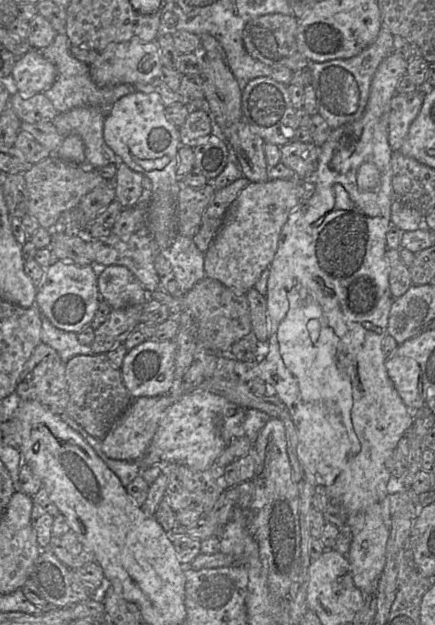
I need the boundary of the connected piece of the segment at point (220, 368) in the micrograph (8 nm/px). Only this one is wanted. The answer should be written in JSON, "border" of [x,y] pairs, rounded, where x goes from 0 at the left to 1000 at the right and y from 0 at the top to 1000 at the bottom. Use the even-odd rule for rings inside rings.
{"border":[[[903,83],[897,90],[885,93],[867,109],[851,138],[851,150],[844,168],[832,186],[814,195],[793,198],[779,205],[766,206],[759,218],[747,229],[736,235],[733,251],[729,258],[726,272],[720,282],[720,291],[724,294],[722,310],[706,322],[692,322],[664,344],[655,360],[651,362],[634,405],[618,426],[618,442],[614,450],[611,466],[611,496],[614,496],[614,530],[616,530],[616,562],[609,573],[598,579],[554,579],[543,576],[526,576],[503,565],[476,565],[476,560],[464,554],[453,554],[448,558],[448,576],[437,584],[434,590],[423,598],[418,610],[430,614],[462,614],[464,610],[478,605],[517,605],[533,610],[547,610],[554,613],[570,613],[584,606],[600,606],[609,616],[621,616],[630,621],[634,632],[646,643],[655,648],[662,661],[669,667],[671,677],[678,683],[685,701],[685,726],[692,736],[701,741],[703,747],[715,757],[729,763],[729,771],[743,774],[763,800],[777,802],[798,818],[795,845],[807,854],[807,870],[795,891],[802,899],[805,917],[811,926],[814,936],[830,944],[830,947],[862,947],[864,936],[887,899],[887,872],[897,858],[897,832],[885,832],[878,824],[878,803],[890,795],[892,773],[899,765],[894,750],[890,749],[890,738],[901,731],[901,726],[917,707],[917,704],[933,698],[933,691],[947,685],[952,677],[949,659],[936,653],[913,624],[906,619],[901,608],[897,606],[885,579],[887,571],[880,563],[880,544],[890,536],[892,510],[901,483],[897,458],[894,458],[894,422],[885,411],[890,402],[887,394],[887,374],[899,358],[899,328],[906,315],[901,302],[901,266],[899,253],[903,242],[897,237],[892,227],[892,203],[897,186],[897,163],[910,152],[913,136],[917,128],[936,120],[938,98],[926,94],[917,85]],[[834,261],[857,261],[867,266],[874,275],[874,288],[869,296],[848,307],[830,307],[823,302],[818,290],[818,277],[828,264]],[[784,294],[802,314],[805,333],[791,336],[775,336],[770,330],[768,296]],[[717,512],[731,512],[736,518],[736,533],[729,546],[720,547],[710,539],[706,528],[706,517]],[[839,517],[853,517],[864,523],[874,523],[878,531],[864,533],[855,528],[839,525]]]}

